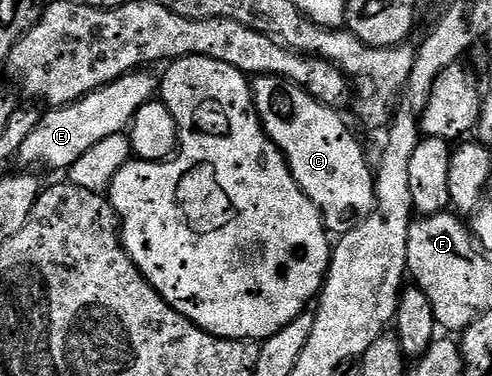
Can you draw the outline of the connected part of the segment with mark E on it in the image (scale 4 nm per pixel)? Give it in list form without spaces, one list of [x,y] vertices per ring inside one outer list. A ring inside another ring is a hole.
[[[150,72],[125,74],[109,86],[93,90],[79,102],[47,109],[36,128],[32,128],[28,140],[20,144],[17,161],[27,162],[30,166],[47,166],[50,170],[69,171],[70,166],[76,164],[76,160],[84,156],[88,148],[92,148],[92,144],[100,144],[100,140],[108,140],[108,136],[123,133],[134,119],[134,113],[155,97],[154,89],[157,86],[159,89],[159,79],[157,82],[152,75],[146,73]]]

